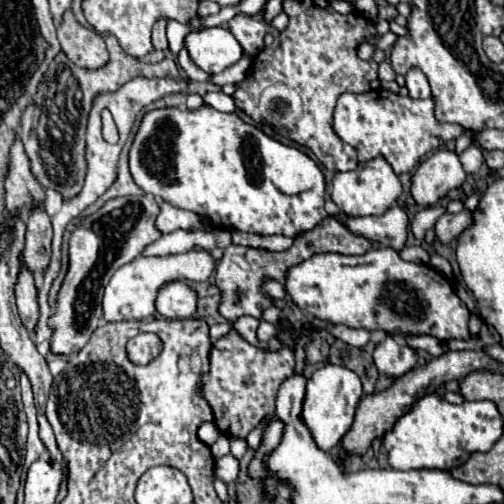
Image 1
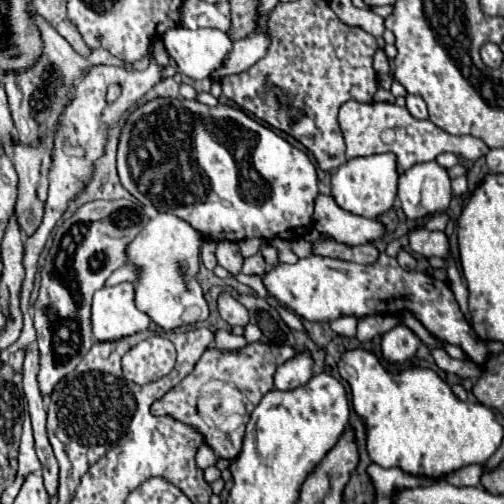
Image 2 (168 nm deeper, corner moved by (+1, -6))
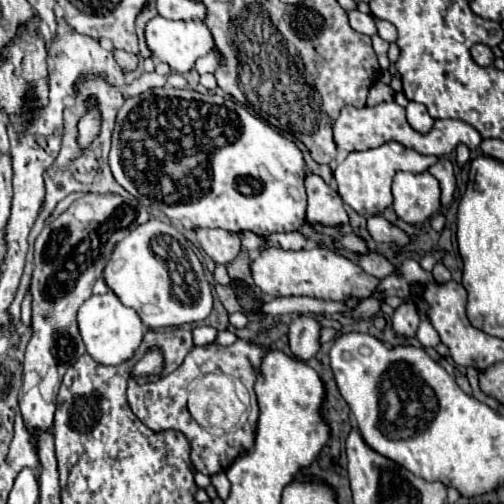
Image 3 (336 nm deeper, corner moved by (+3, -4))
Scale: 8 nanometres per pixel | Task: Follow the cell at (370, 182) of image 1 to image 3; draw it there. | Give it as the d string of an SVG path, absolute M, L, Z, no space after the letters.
M386 142L386 144L372 148L372 150L350 152L348 158L332 170L332 174L334 174L334 180L338 184L338 194L340 194L342 202L348 204L358 214L374 216L392 204L390 184L392 184L392 178L398 170L418 174L418 172L426 172L436 162L438 162L436 156L420 156L412 148L406 148L398 142Z

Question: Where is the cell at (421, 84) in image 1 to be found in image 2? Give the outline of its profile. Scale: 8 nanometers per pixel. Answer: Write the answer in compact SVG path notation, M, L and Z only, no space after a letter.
M408 94L408 96L406 96L406 108L408 108L408 112L410 112L414 118L418 118L418 120L426 120L426 118L428 118L426 104L424 104L424 100L420 100L420 96Z

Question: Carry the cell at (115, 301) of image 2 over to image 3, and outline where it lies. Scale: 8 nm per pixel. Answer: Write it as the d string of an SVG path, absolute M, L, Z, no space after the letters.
M110 290L106 294L90 296L82 308L78 310L78 328L82 334L82 340L86 344L86 352L100 364L116 366L124 360L132 358L134 350L140 346L142 336L146 332L142 320L138 318L138 312L132 308L126 308L120 298Z

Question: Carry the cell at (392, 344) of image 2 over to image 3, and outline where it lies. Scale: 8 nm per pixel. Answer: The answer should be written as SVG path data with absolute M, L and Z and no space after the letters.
M402 304L396 308L394 316L390 318L390 326L398 338L414 338L418 330L418 314L412 304Z

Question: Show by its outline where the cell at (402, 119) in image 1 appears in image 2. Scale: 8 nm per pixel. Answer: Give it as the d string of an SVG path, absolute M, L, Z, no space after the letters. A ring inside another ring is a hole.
M346 102L340 108L340 130L344 134L346 142L346 156L356 158L356 156L372 156L372 154L382 154L382 152L394 152L398 158L398 172L404 172L412 168L414 164L420 162L430 162L442 152L452 152L456 156L462 156L466 160L478 160L488 154L488 146L474 136L452 136L444 132L442 128L436 128L430 120L416 120L410 116L406 108L400 108L396 104L386 104L386 102L370 102L370 104L360 104L360 102ZM392 130L394 132L394 142L384 144L382 142L382 132Z

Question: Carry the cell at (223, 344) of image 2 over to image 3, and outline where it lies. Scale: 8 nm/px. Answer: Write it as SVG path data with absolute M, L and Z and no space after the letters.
M198 326L198 328L194 328L192 334L194 334L196 346L204 346L204 344L212 344L216 340L218 330L212 326Z

